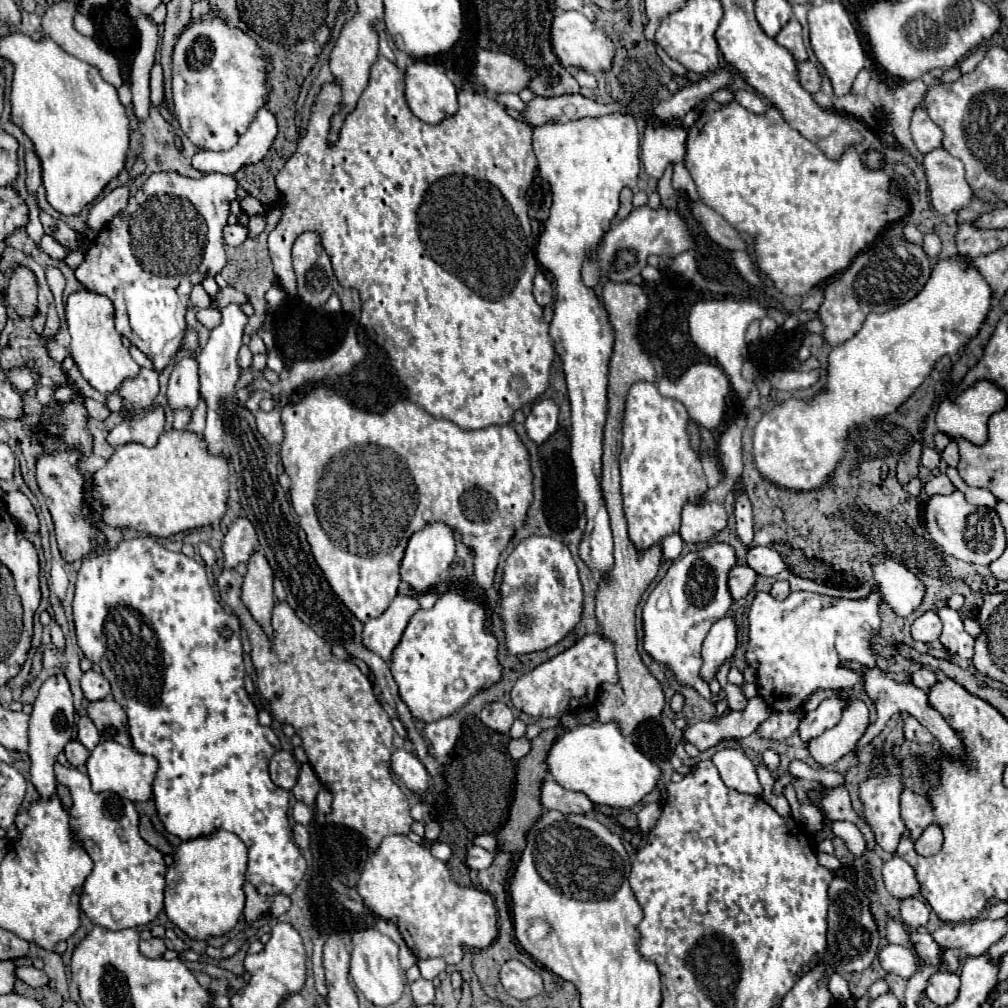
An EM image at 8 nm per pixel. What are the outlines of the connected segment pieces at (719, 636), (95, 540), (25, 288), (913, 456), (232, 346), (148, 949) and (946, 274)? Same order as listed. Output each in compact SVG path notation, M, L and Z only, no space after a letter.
M730 616L720 618L712 630L708 632L704 646L702 646L702 678L710 684L712 694L716 696L720 692L720 684L716 680L718 666L728 660L736 650L736 620Z
M58 452L58 454L48 454L42 456L36 464L36 478L38 478L38 486L46 498L48 510L54 518L54 526L56 526L56 540L58 540L58 548L62 552L62 558L66 562L74 562L80 560L82 556L86 556L90 550L94 550L98 544L104 542L104 536L90 526L88 522L88 514L90 508L88 504L84 504L82 500L82 486L84 486L84 478L82 474L76 470L76 462L78 462L80 454L78 452Z
M14 266L8 278L6 304L16 310L18 316L30 318L36 312L36 276L26 266Z
M914 442L908 452L904 454L904 458L898 462L896 468L896 478L902 486L906 486L912 478L918 476L918 466L920 466L920 452L922 452L922 444Z
M230 304L222 310L222 324L210 332L208 344L198 354L198 376L200 376L200 394L206 400L206 430L204 440L208 444L208 452L222 456L224 454L224 422L220 422L220 406L234 396L234 384L240 378L240 370L236 364L238 350L242 346L242 332L246 326L246 314L238 308L238 304Z
M162 938L142 940L142 942L140 942L140 952L142 952L146 958L160 958L160 956L166 952L164 940L162 940Z
M946 258L934 266L930 280L916 298L890 312L868 314L862 328L850 340L846 340L842 346L832 348L826 368L826 386L814 398L788 398L768 410L756 424L754 460L762 478L784 490L808 492L826 486L836 472L836 466L846 454L846 442L850 432L856 430L856 426L864 426L864 422L872 418L882 418L898 410L902 402L906 402L910 394L932 372L938 358L942 358L944 354L956 356L958 350L978 334L982 322L986 320L990 300L992 292L978 270L968 268L966 260Z

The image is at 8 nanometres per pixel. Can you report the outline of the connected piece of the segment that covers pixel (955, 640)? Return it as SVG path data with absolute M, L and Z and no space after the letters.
M944 606L938 610L938 616L944 624L942 634L940 634L940 642L944 644L944 648L958 654L964 660L970 660L974 656L974 638L964 630L960 614Z

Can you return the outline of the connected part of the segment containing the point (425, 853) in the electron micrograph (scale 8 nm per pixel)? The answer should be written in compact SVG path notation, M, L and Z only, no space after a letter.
M396 834L396 836L386 836L382 840L376 854L372 854L368 858L356 890L358 890L364 906L376 918L384 918L398 926L404 942L416 954L416 958L442 956L442 958L446 958L448 964L458 964L464 954L464 946L480 948L480 950L488 948L498 934L498 928L496 928L498 914L496 914L492 896L478 888L462 888L462 886L454 884L450 880L450 872L448 872L446 864L436 860L428 848L412 842L408 836Z

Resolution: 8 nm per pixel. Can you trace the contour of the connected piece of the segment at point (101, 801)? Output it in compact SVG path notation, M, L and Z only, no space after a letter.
M54 764L56 780L68 786L72 794L72 808L70 808L70 830L72 836L84 846L88 856L94 862L92 874L86 878L80 894L80 908L92 920L92 924L104 926L108 930L124 930L124 928L138 928L142 924L152 922L158 912L164 908L164 874L166 864L162 854L146 844L138 834L138 812L134 804L126 798L120 798L114 792L94 792L90 786L90 778L76 768L68 768L62 764Z

